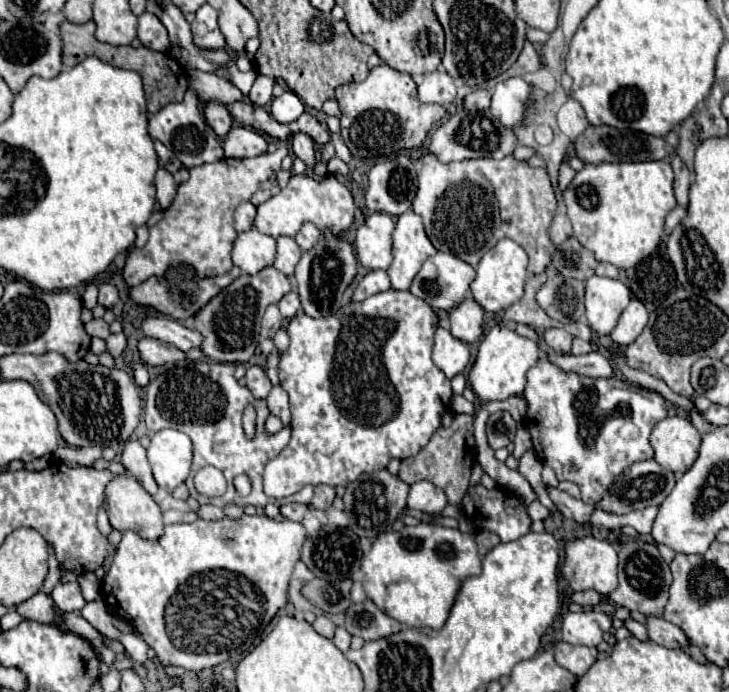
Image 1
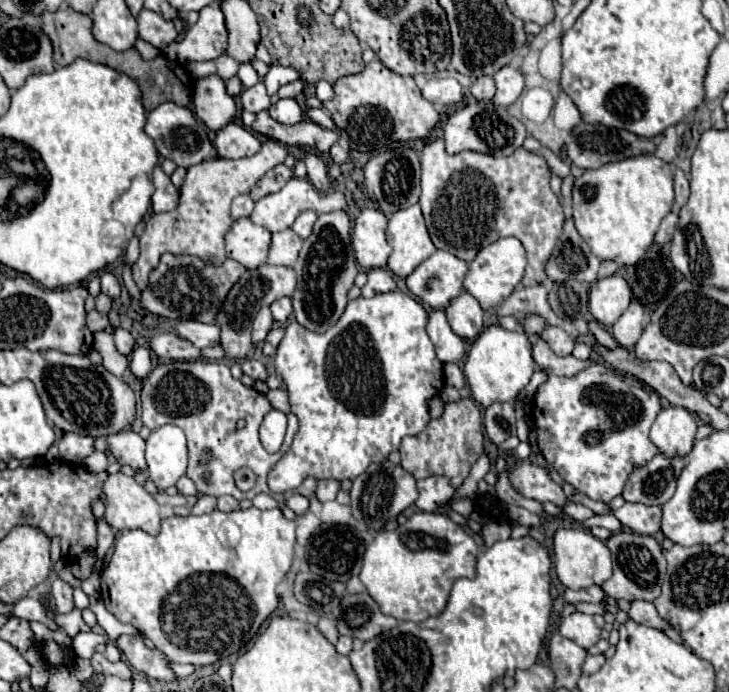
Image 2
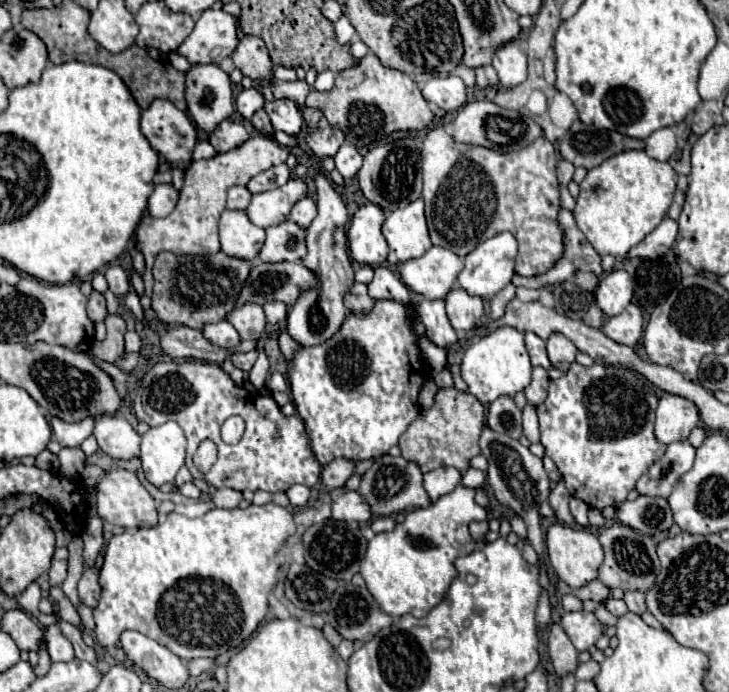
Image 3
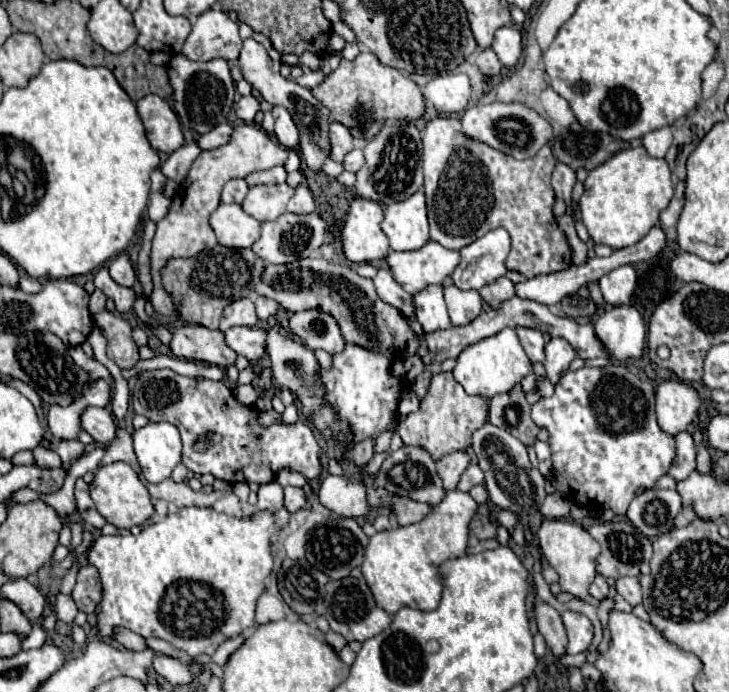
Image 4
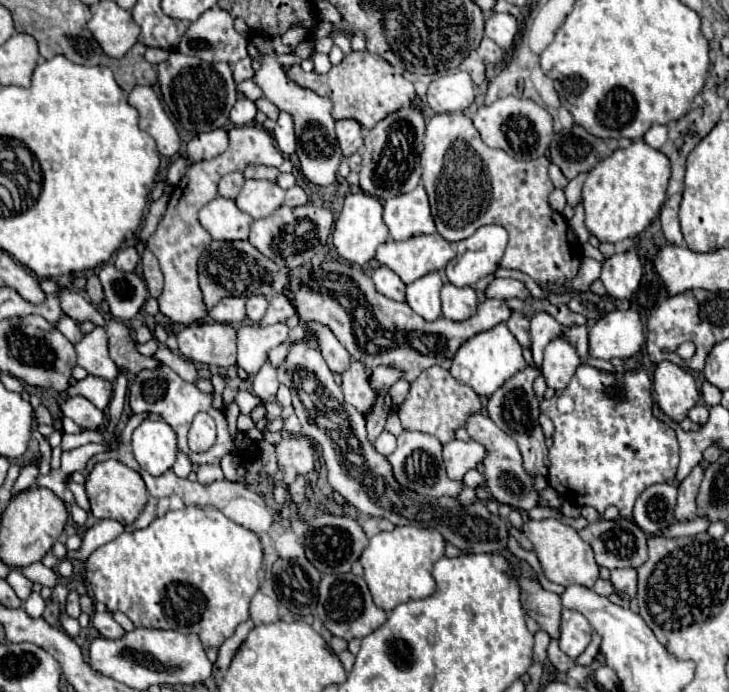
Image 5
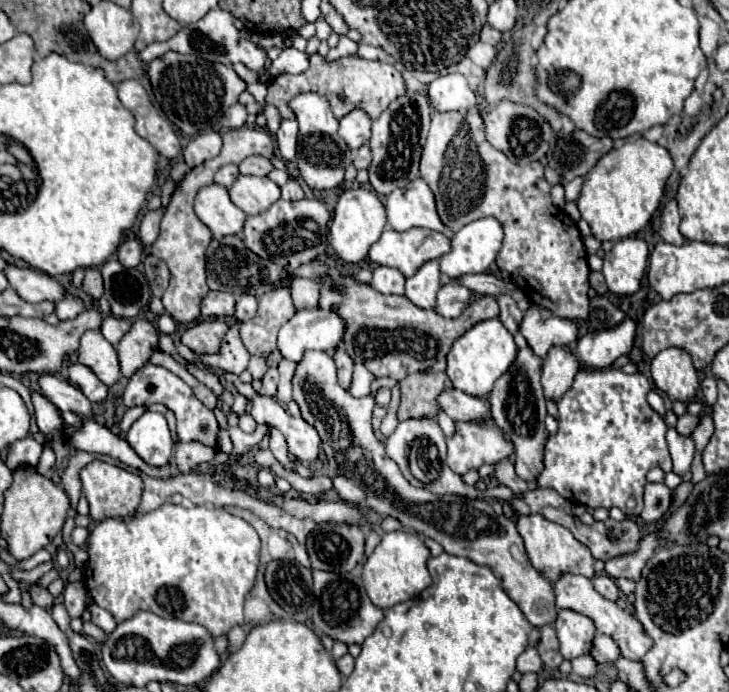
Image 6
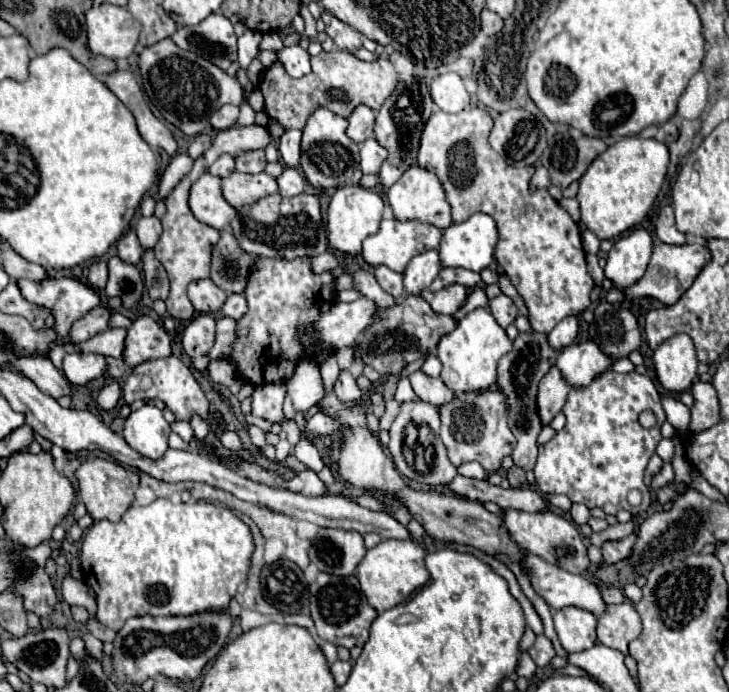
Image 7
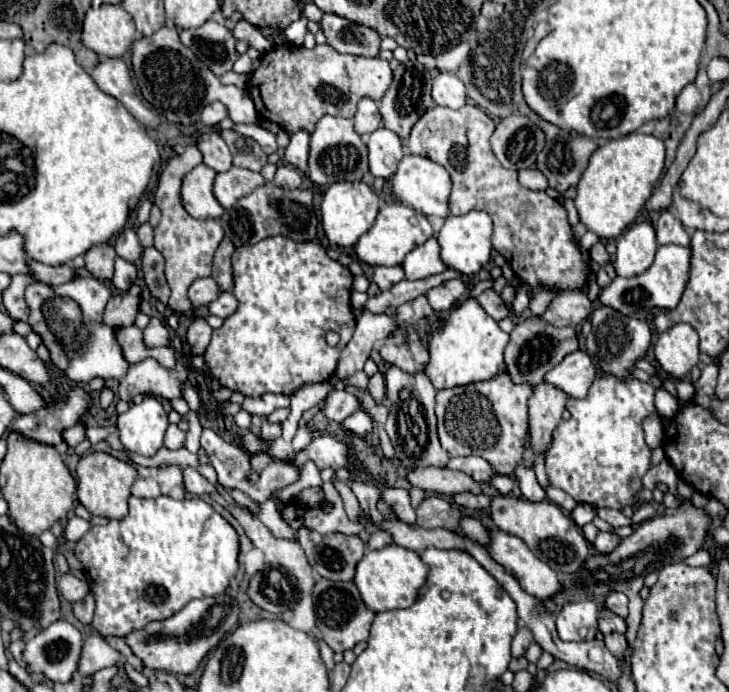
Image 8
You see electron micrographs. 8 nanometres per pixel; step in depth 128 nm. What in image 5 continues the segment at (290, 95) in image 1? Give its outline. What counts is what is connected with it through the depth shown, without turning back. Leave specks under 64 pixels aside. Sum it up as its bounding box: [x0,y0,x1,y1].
[274,112,296,156]

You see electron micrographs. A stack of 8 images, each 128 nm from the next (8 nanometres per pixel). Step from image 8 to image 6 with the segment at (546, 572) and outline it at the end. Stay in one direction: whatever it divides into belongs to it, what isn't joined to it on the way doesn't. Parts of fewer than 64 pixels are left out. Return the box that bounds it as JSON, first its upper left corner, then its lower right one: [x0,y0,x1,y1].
[554,574,654,662]

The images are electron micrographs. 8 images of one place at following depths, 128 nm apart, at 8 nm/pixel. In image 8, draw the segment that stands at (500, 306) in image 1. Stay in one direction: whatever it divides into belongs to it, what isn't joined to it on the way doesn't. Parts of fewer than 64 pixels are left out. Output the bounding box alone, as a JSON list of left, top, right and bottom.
[438,212,492,274]

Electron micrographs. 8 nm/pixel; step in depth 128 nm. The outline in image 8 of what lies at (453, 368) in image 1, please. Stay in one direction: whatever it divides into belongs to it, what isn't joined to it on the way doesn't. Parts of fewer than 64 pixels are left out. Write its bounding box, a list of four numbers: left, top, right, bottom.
[402,238,446,280]

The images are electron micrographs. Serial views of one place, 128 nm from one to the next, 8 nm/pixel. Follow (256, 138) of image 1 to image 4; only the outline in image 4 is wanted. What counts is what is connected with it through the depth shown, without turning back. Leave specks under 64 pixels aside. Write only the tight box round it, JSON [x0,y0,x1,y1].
[198,122,234,150]

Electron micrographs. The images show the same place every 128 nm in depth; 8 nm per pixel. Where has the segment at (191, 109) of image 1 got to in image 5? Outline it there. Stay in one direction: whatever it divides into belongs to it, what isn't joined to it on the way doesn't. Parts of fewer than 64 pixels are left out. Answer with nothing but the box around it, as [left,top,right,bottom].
[128,86,180,156]

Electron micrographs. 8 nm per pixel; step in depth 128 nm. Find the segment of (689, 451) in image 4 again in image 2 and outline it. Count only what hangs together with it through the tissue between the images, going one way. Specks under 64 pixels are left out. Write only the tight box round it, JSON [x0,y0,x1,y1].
[622,454,682,506]

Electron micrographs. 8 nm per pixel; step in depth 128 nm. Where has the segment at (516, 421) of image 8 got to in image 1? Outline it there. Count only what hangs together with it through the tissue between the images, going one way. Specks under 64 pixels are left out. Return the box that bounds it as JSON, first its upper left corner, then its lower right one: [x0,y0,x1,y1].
[408,482,446,514]

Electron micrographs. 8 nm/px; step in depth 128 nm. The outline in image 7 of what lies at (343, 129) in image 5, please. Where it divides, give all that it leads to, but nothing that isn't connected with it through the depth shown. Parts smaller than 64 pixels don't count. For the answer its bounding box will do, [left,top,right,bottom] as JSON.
[346,106,376,142]

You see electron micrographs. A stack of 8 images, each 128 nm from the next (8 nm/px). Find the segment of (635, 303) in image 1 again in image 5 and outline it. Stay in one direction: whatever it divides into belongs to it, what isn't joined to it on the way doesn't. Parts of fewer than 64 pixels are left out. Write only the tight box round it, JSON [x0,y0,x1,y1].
[590,310,644,358]

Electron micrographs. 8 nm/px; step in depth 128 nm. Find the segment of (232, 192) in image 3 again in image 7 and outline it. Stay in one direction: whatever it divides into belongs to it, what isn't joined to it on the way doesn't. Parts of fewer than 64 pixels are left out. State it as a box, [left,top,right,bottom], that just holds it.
[210,154,234,178]

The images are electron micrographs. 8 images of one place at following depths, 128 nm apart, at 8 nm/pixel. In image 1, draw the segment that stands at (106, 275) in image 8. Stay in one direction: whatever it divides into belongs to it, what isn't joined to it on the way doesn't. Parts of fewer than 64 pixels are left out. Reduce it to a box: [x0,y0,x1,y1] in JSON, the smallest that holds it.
[86,318,110,340]

